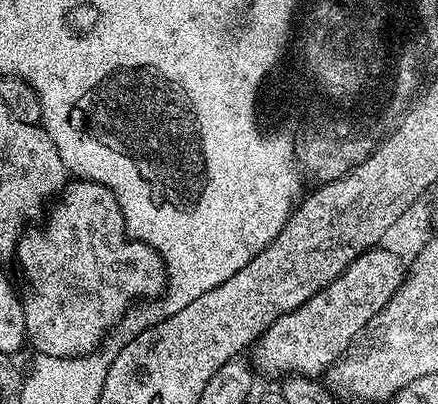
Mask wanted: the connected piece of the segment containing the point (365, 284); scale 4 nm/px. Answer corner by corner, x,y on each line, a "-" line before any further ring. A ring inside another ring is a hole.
382,246
369,249
303,306
280,316
252,349
256,367
269,376
290,374
320,377
345,355
354,338
391,302
407,275
403,260
-
321,372
321,373
320,373

